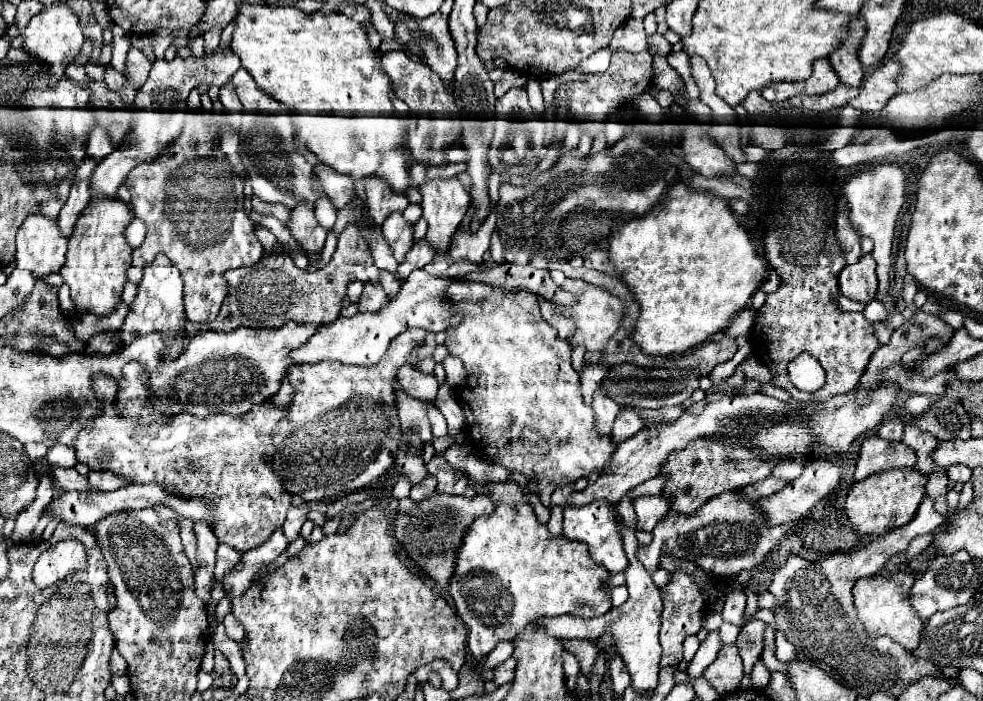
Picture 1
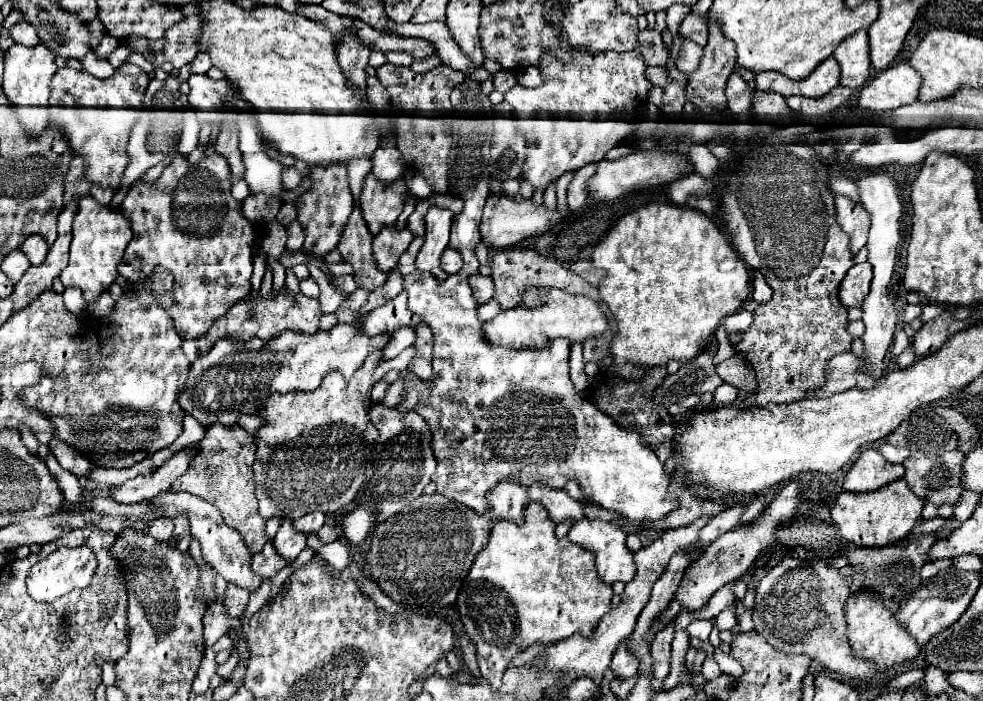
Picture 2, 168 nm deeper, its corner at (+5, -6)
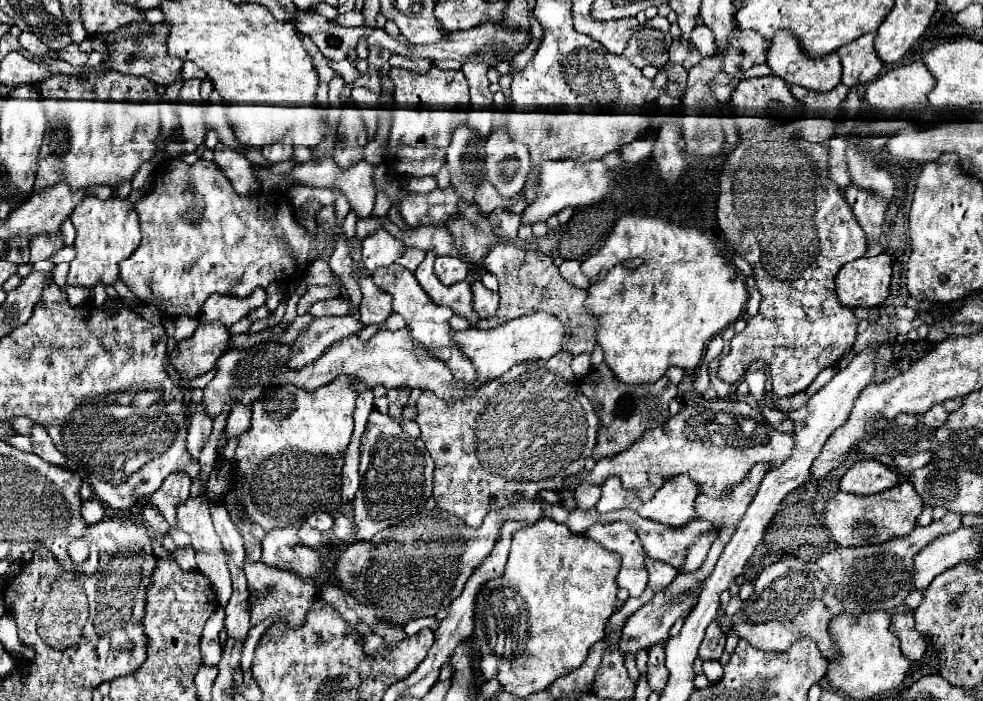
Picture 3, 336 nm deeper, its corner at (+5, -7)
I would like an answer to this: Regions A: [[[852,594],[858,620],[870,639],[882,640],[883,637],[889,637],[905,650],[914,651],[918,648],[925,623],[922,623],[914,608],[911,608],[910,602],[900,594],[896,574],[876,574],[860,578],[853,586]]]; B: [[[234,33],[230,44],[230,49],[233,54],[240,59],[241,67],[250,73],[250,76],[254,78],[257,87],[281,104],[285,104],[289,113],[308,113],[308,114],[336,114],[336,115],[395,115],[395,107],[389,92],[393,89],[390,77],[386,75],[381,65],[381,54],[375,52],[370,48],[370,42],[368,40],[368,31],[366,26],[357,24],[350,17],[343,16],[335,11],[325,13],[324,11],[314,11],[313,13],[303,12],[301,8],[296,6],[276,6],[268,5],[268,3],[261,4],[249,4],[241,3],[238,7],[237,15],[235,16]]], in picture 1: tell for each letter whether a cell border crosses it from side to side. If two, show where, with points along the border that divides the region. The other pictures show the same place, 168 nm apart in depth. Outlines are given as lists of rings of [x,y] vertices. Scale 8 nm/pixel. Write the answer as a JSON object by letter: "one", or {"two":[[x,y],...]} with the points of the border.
{"A":"one","B":"one"}

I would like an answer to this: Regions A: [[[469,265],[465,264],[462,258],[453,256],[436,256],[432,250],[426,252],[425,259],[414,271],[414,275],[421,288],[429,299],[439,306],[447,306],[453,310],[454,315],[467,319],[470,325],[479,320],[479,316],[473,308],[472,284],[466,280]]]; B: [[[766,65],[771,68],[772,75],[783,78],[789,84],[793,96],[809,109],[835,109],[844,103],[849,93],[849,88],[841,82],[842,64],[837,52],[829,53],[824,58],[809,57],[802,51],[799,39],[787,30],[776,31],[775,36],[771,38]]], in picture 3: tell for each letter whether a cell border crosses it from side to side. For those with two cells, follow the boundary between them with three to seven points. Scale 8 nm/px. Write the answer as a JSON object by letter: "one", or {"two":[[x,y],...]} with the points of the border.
{"A":{"two":[[436,256],[433,259],[433,271],[441,283],[449,285],[465,280]]},"B":{"two":[[840,82],[824,91],[812,90],[798,84],[790,86]]}}

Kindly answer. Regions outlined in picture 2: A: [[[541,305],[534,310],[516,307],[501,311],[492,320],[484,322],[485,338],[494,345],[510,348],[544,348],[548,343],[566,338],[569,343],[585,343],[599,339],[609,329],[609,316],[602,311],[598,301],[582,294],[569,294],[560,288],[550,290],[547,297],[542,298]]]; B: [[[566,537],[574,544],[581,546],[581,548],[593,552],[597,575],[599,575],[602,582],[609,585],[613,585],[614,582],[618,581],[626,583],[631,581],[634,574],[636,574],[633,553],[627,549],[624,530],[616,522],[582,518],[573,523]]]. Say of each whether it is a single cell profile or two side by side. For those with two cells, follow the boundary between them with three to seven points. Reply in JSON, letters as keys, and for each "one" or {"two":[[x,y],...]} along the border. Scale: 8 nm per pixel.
{"A":"one","B":"one"}

